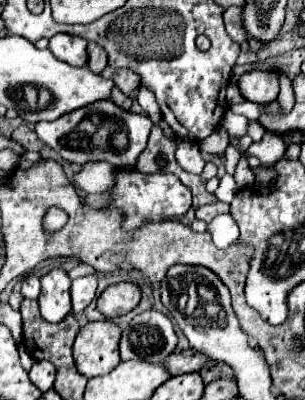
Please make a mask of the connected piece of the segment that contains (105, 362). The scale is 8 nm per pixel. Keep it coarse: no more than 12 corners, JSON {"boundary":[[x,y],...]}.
{"boundary":[[89,322],[73,342],[77,370],[109,374],[121,362],[119,326]]}

